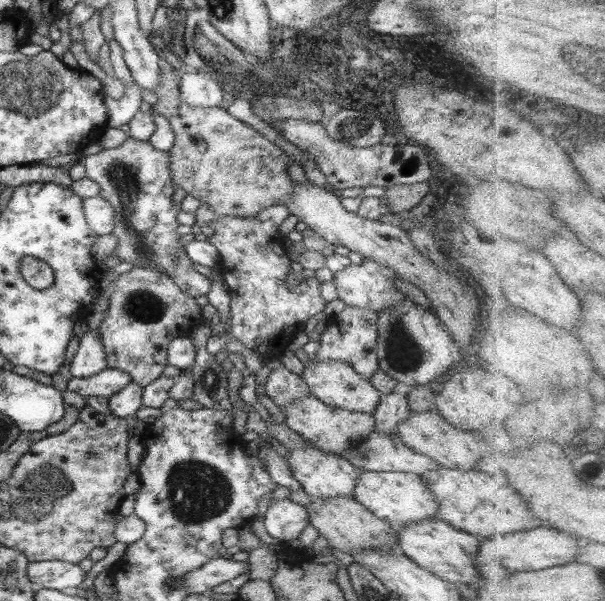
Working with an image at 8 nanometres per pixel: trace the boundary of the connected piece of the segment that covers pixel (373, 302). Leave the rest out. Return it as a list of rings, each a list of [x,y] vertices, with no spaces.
[[[368,260],[334,272],[332,281],[337,286],[339,299],[346,305],[377,313],[407,297],[394,286],[397,278],[401,279],[389,266]]]

